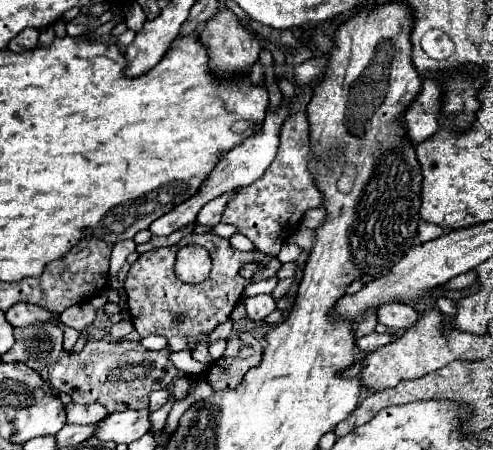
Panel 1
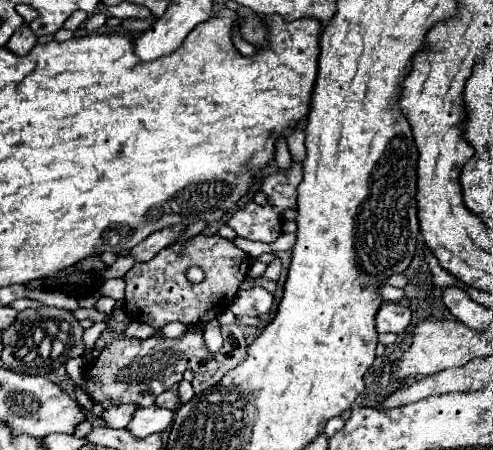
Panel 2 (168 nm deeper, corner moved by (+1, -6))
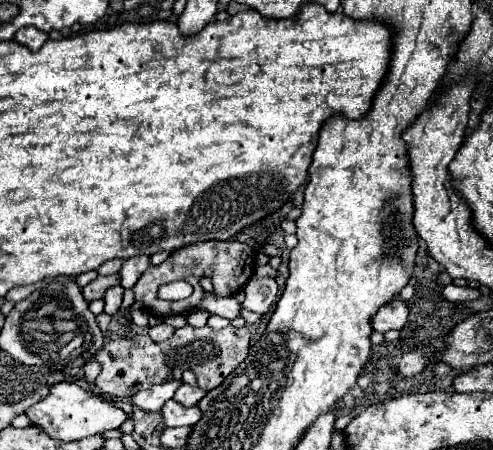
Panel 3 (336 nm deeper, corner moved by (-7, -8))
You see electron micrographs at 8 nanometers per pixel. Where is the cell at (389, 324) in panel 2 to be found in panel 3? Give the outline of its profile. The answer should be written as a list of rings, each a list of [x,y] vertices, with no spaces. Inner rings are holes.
[[[390,300],[372,316],[372,328],[380,334],[388,330],[400,330],[408,320],[408,306],[402,300]]]

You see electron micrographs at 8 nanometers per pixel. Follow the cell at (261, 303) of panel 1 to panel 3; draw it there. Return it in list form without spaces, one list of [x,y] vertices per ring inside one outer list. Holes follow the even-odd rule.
[[[252,276],[242,290],[244,290],[244,296],[246,296],[244,302],[242,302],[242,306],[246,310],[256,312],[256,314],[266,314],[268,308],[276,302],[278,284],[270,276],[264,276],[264,278]]]

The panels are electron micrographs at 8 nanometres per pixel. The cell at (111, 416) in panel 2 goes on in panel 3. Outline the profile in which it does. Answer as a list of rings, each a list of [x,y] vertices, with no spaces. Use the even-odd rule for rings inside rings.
[[[166,380],[162,384],[156,384],[144,392],[138,392],[134,398],[132,398],[132,404],[134,406],[140,406],[144,408],[146,412],[158,412],[162,410],[164,402],[170,400],[174,396],[174,392],[178,390],[178,386],[182,386],[184,380]]]

